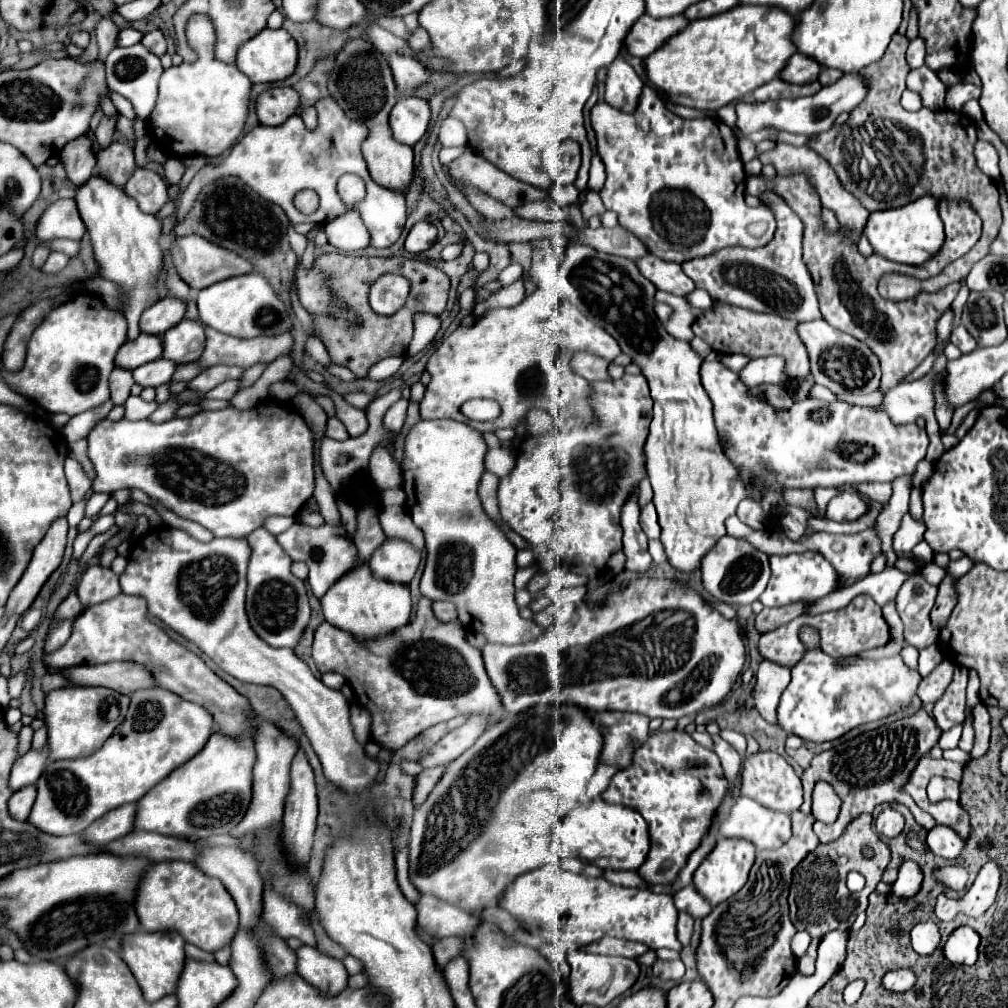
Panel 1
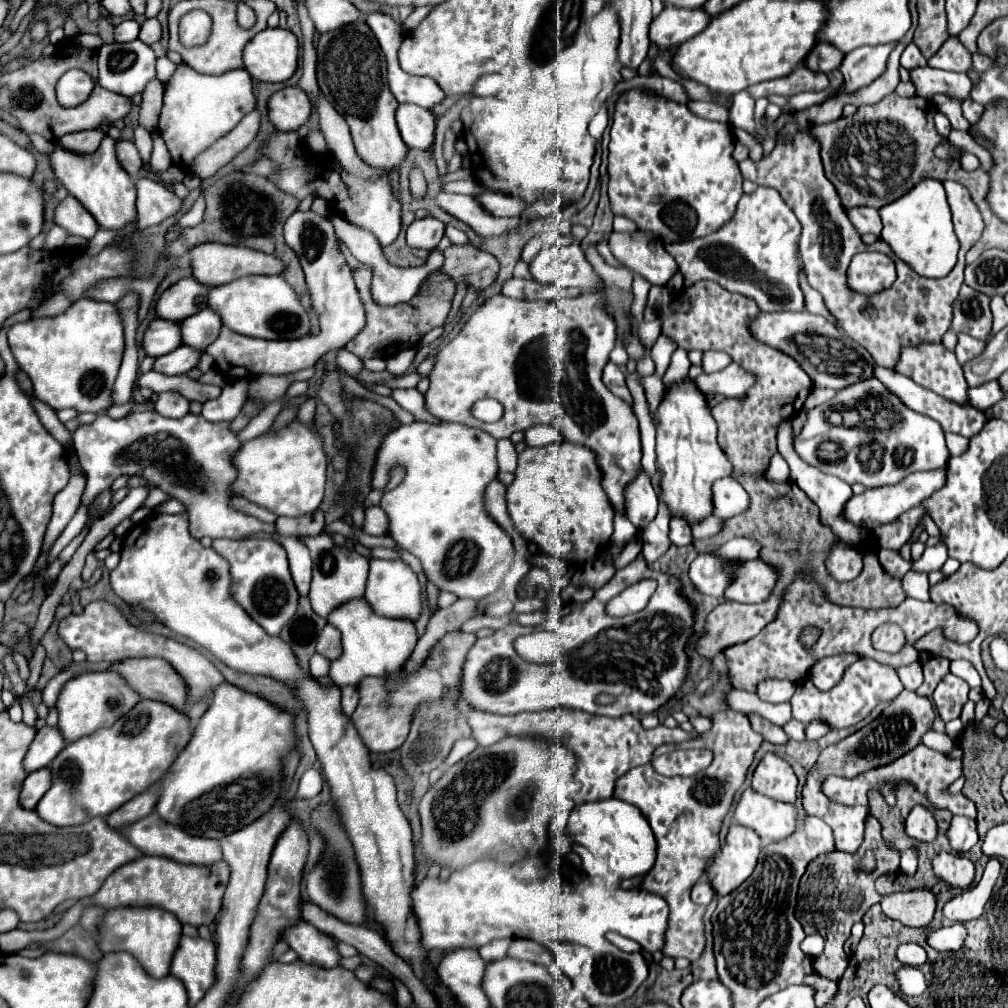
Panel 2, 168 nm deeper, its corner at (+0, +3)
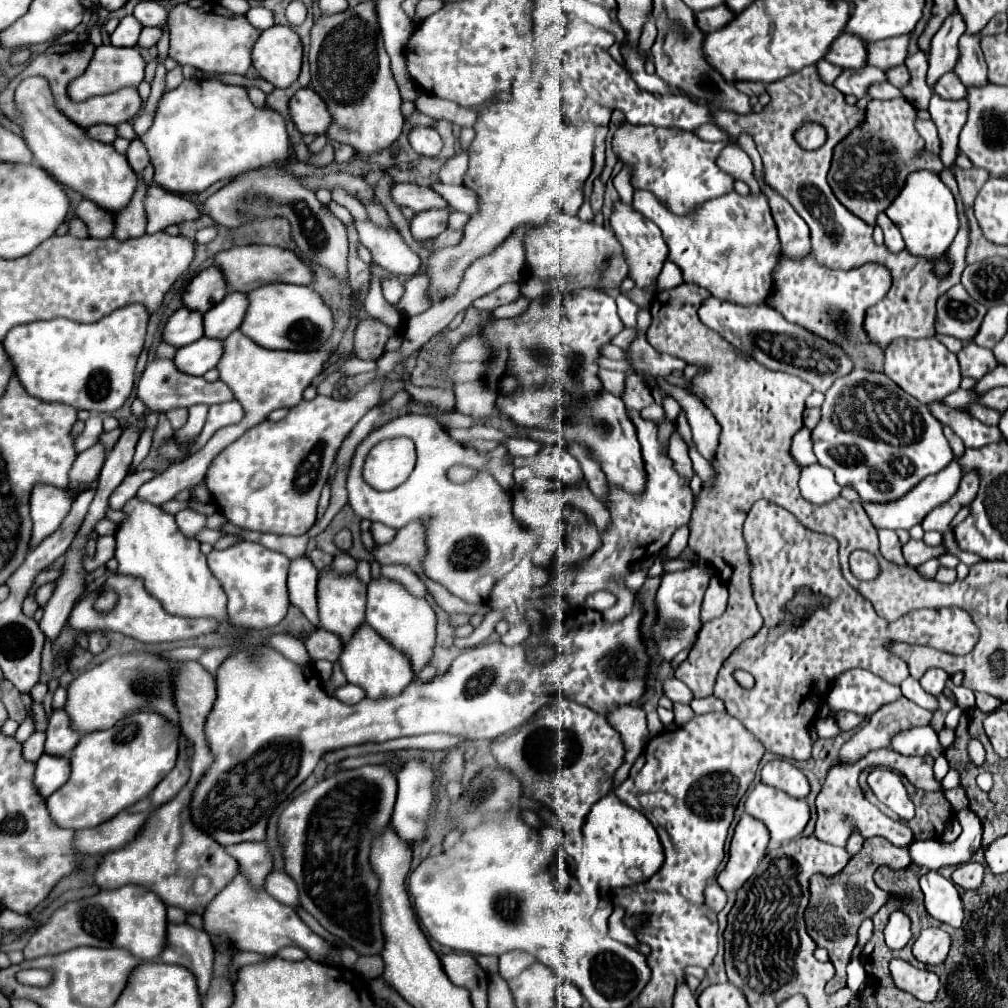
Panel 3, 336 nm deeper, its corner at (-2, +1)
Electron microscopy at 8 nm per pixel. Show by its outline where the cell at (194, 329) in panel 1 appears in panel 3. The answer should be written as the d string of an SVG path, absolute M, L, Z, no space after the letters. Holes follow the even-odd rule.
M229 292L213 310L205 312L205 336L225 340L245 318L249 300L245 292Z

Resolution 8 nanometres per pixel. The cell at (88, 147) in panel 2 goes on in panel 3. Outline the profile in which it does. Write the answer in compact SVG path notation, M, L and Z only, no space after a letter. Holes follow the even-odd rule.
M97 124L97 126L91 126L91 128L87 130L87 134L89 134L93 140L105 142L105 144L113 144L113 140L117 138L117 128L115 128L115 126L109 126L109 124Z

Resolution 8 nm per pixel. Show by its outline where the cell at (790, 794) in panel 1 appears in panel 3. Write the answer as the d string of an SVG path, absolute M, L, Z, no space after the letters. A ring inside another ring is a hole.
M771 760L761 770L761 780L767 786L777 786L779 790L785 790L787 794L793 794L793 798L805 798L809 794L809 782L807 776L789 764L787 760Z

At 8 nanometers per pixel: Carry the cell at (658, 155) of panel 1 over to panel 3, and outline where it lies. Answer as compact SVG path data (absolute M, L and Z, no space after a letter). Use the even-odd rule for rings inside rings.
M623 124L613 136L613 150L621 162L633 168L633 186L651 190L675 214L687 214L693 206L733 190L733 178L715 164L727 142L703 142L693 132Z

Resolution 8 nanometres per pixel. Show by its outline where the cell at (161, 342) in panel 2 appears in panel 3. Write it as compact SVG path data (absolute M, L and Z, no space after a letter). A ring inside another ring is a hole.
M185 306L179 308L169 318L169 322L165 324L165 330L163 330L163 340L177 346L177 348L193 344L195 340L199 340L203 336L205 336L203 314L197 312L197 310L185 308Z

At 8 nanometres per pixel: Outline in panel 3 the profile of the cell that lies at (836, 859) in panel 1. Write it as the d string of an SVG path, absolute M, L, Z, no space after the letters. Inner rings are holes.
M875 836L875 838L865 840L863 850L849 860L849 866L845 866L845 870L841 874L829 878L829 882L825 882L825 876L819 876L819 874L813 876L815 880L811 884L811 900L809 900L809 906L805 912L805 922L807 922L809 936L817 942L819 948L827 948L829 958L837 970L837 976L827 986L827 994L837 992L839 988L843 988L847 984L845 968L847 968L847 964L851 960L851 952L857 944L857 930L859 930L861 922L865 918L871 918L885 902L889 902L889 894L885 894L873 882L873 872L877 870L877 866L883 866L885 862L895 862L901 866L911 864L909 844L899 848L899 846L891 844L887 838Z

